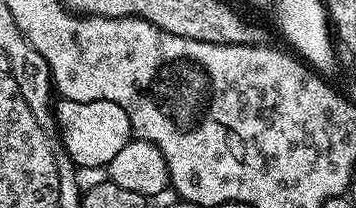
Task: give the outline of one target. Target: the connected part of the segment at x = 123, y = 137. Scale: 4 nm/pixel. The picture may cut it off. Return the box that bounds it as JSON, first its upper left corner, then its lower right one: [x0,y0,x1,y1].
[55,99,133,169]

